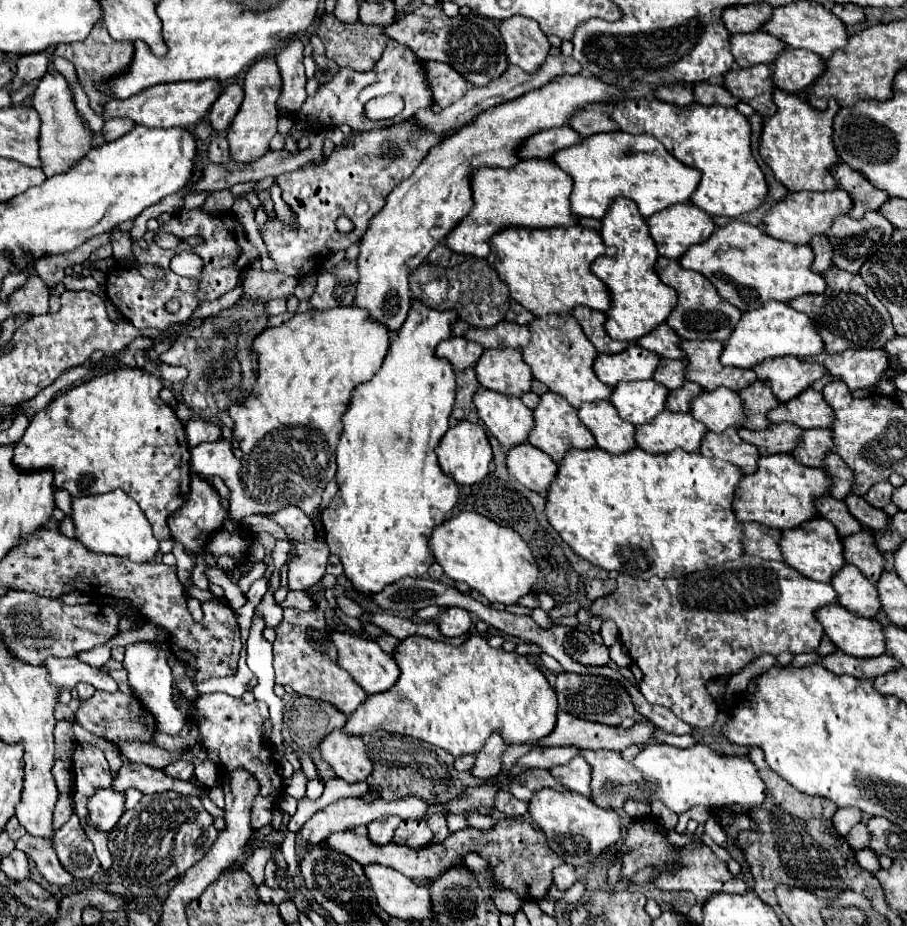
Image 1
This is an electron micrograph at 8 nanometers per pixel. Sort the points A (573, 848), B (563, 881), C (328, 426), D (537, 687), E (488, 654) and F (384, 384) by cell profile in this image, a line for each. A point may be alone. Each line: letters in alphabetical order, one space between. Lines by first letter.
A
B
C
D E
F

